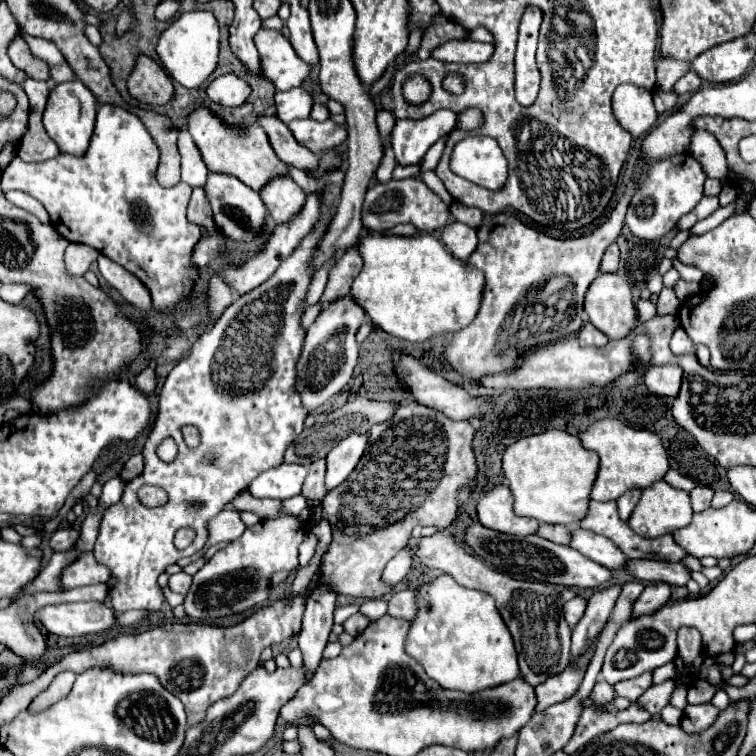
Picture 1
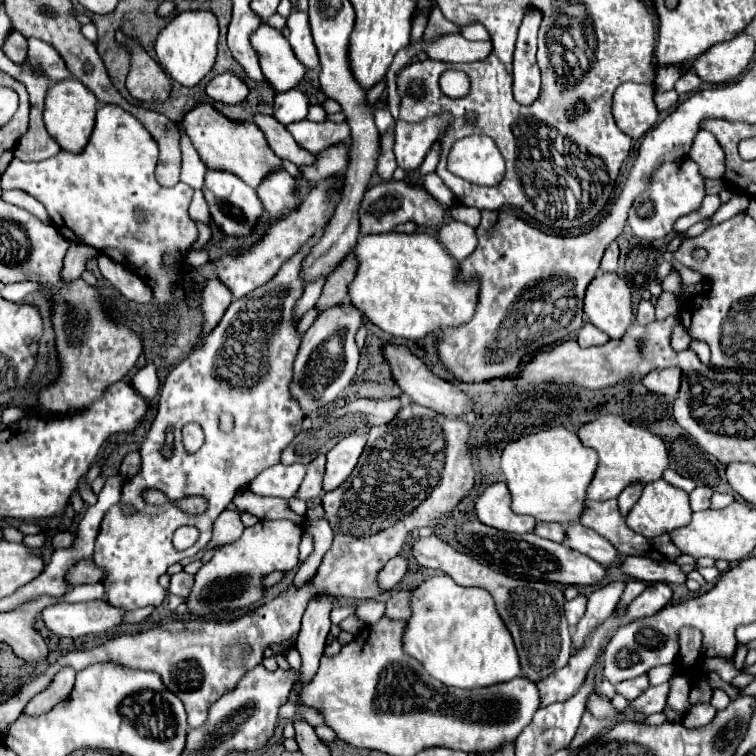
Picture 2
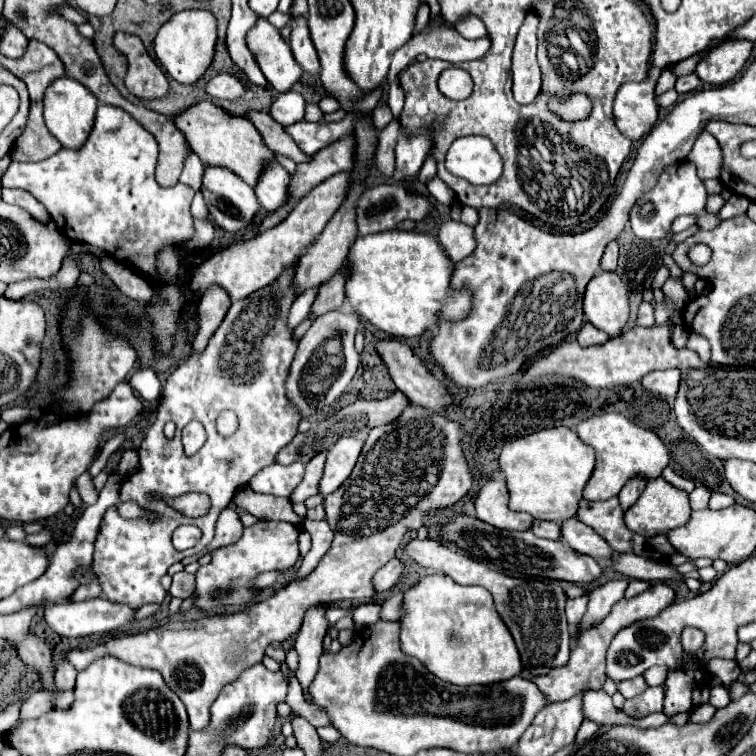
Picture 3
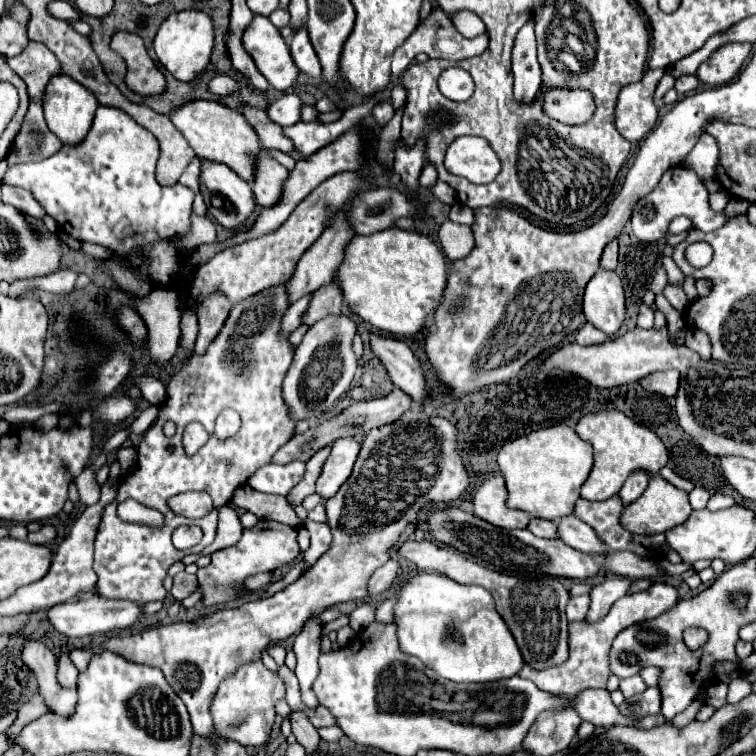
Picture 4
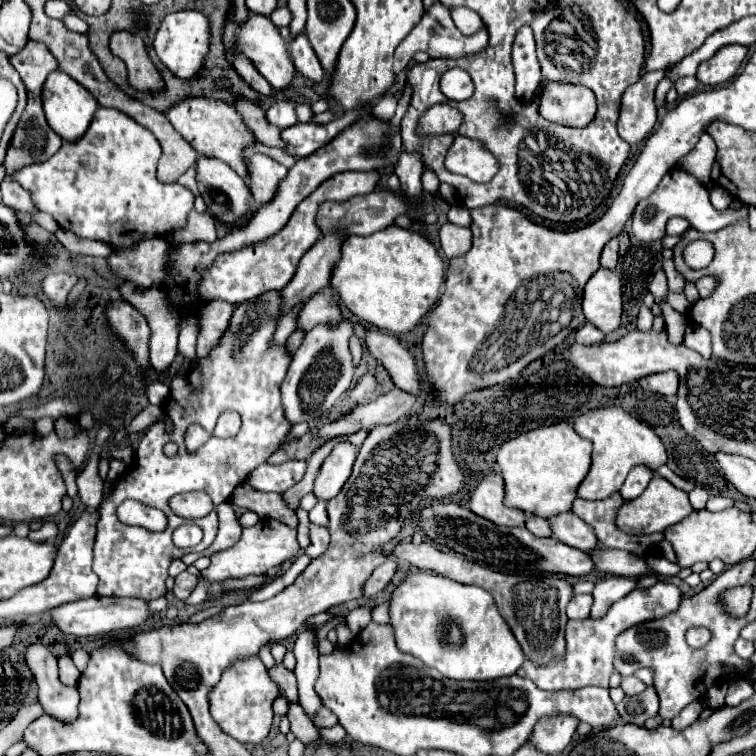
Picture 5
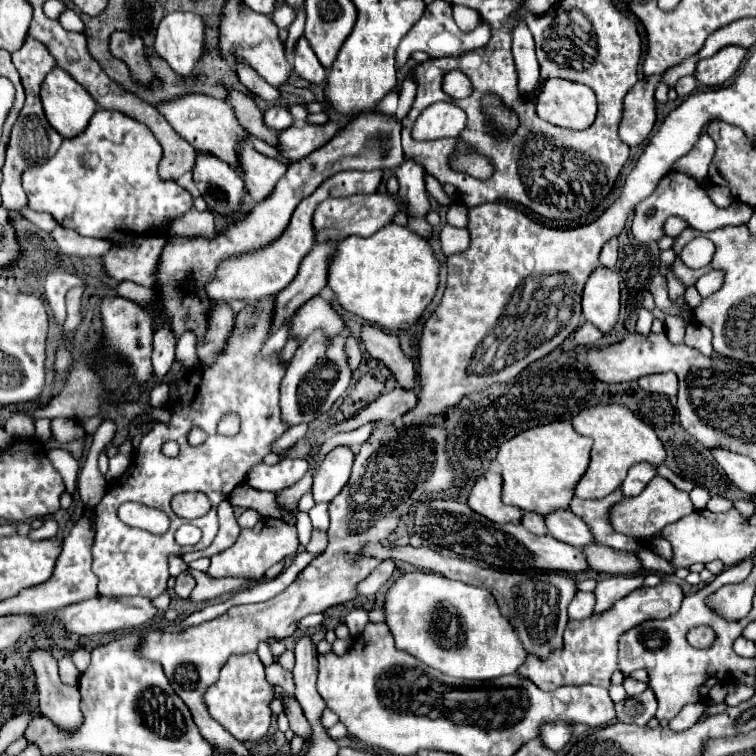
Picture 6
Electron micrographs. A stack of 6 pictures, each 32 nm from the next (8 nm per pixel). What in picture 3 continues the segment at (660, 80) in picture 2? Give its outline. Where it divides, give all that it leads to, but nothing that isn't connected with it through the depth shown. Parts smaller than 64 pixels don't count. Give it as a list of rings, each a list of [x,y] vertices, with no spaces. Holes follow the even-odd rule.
[[[664,70],[662,76],[658,78],[658,84],[656,84],[656,96],[662,96],[666,90],[674,88],[674,82],[676,82],[676,76],[672,74],[672,70]]]

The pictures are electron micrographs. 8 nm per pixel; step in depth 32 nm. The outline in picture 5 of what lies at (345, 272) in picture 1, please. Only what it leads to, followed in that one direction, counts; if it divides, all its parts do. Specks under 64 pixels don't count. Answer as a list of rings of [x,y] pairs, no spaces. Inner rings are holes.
[[[318,292],[300,310],[300,316],[296,320],[296,330],[308,334],[316,324],[328,324],[330,328],[336,328],[340,320],[342,320],[342,314],[334,298],[326,296],[326,292]]]

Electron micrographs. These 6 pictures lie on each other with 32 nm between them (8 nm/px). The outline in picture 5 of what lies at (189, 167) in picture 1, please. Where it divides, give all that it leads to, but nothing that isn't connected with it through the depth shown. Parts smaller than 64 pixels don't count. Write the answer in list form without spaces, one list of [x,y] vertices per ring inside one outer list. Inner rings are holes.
[[[192,166],[188,172],[184,172],[184,174],[178,178],[178,182],[182,182],[182,186],[186,186],[194,196],[198,196],[198,188],[196,188],[194,174],[196,174],[196,166]]]

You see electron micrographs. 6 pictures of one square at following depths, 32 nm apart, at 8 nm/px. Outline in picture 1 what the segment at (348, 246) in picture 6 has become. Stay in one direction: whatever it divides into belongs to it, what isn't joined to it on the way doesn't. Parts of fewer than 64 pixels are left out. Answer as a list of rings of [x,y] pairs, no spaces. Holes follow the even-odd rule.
[[[370,234],[360,238],[358,252],[364,266],[350,288],[350,296],[384,332],[408,342],[424,342],[444,332],[456,332],[476,316],[484,286],[482,272],[466,268],[432,234]]]

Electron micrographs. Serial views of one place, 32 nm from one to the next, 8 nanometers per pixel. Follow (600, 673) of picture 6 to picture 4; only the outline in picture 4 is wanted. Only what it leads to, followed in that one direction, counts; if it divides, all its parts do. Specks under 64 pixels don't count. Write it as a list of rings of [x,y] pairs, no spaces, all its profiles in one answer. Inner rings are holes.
[[[654,582],[648,590],[644,592],[634,592],[626,594],[620,598],[610,612],[598,620],[598,622],[570,622],[568,628],[568,648],[570,656],[564,664],[546,668],[546,670],[534,670],[530,664],[524,664],[522,670],[518,672],[522,678],[532,680],[540,690],[546,690],[550,694],[562,694],[562,696],[574,696],[584,688],[606,688],[608,676],[610,676],[610,650],[612,650],[612,640],[628,626],[638,624],[642,620],[658,618],[660,614],[668,612],[678,604],[678,590],[666,582]]]

